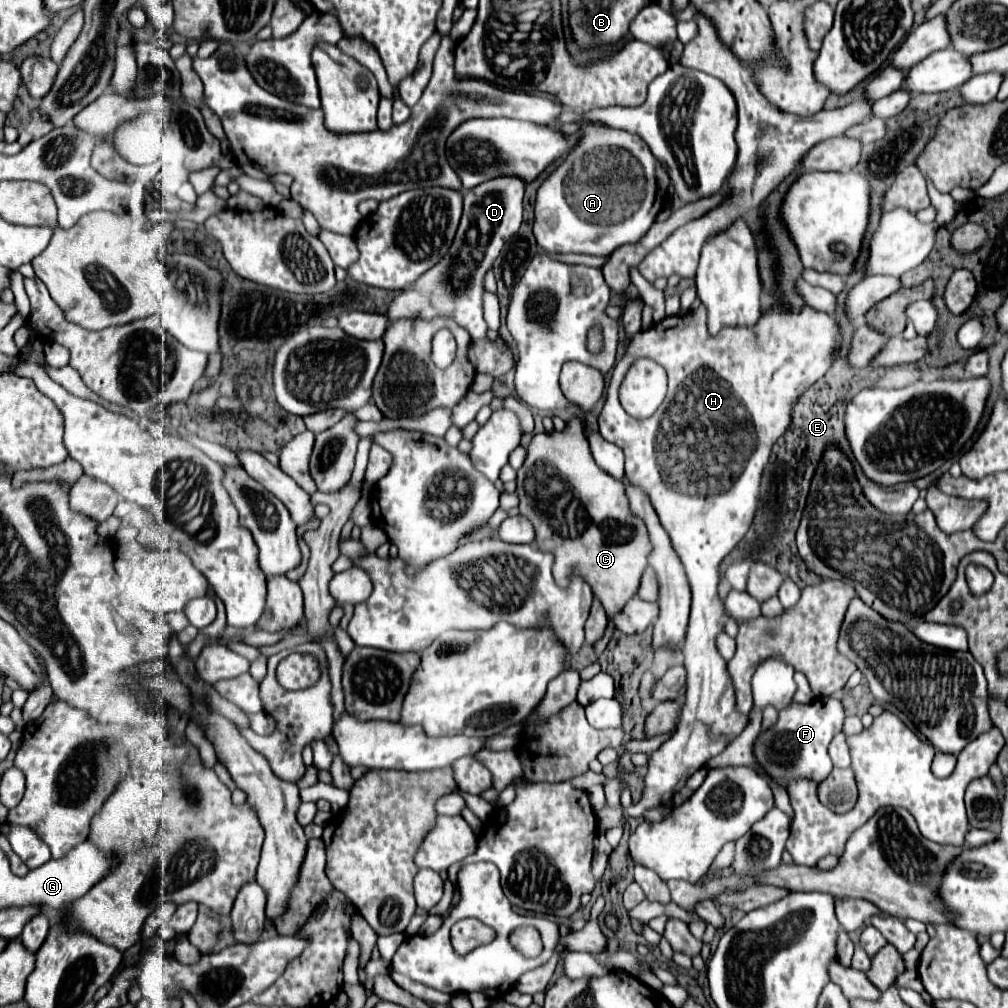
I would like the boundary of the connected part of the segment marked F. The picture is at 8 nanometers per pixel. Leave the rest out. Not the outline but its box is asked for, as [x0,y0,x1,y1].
[753,698,843,784]

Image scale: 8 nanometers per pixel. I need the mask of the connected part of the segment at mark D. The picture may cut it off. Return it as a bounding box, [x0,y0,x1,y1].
[389,178,525,340]

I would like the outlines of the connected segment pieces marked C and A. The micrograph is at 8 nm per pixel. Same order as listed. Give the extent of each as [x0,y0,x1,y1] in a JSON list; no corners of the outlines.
[[517,416,651,618],[535,124,671,256]]

